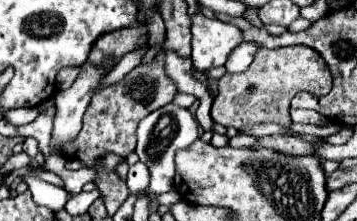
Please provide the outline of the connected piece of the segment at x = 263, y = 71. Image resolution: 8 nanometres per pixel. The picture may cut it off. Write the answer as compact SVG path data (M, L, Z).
M287 46L287 48L259 48L251 66L241 74L225 74L219 80L219 94L211 106L211 118L225 128L245 130L253 124L273 122L283 128L291 126L291 100L299 90L307 90L311 96L329 94L333 76L329 66L309 46Z

